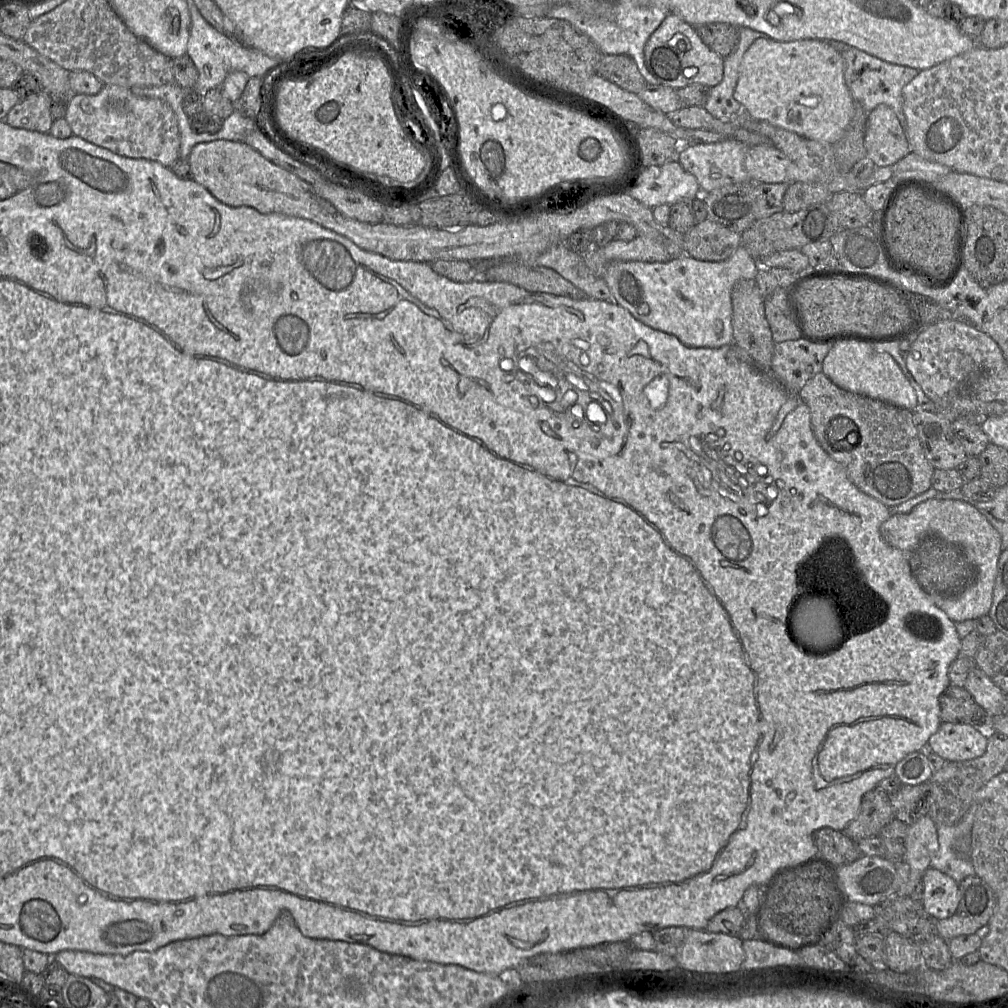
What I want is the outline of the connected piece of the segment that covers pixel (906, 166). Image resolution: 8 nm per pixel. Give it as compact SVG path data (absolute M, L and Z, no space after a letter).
M910 151L905 157L892 166L890 178L885 179L881 183L887 182L890 179L892 179L893 182L902 182L903 184L910 182L920 182L921 180L935 182L951 171L952 169L946 165L926 160L915 152Z

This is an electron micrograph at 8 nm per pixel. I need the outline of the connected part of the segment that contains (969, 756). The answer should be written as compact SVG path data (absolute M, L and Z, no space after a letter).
M941 723L928 740L925 751L932 751L946 762L972 760L987 748L987 730L969 724Z

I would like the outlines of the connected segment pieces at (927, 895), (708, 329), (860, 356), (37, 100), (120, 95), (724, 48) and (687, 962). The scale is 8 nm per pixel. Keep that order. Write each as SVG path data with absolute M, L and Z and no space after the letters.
M932 867L928 868L922 878L922 906L934 919L946 919L954 915L959 904L958 883Z
M741 245L733 255L720 262L701 261L691 256L680 256L668 262L611 261L603 269L603 279L614 302L635 319L659 332L676 338L693 348L719 348L733 344L732 291L744 279L755 279L757 261Z
M852 340L832 344L823 361L823 373L837 386L849 392L915 411L920 408L917 394L894 358L876 350L874 343Z
M41 90L21 99L12 107L4 121L14 128L49 133L53 123L49 94Z
M104 85L94 95L72 94L64 118L74 135L130 158L157 161L170 167L180 158L180 133L170 105L117 85Z
M709 23L695 26L702 41L713 51L725 58L737 47L740 30L727 23Z
M690 929L674 956L678 966L693 974L724 976L734 973L745 959L739 936Z

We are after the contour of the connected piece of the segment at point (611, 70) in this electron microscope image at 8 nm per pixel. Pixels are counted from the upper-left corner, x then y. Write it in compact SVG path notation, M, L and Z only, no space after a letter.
M602 55L597 74L620 88L638 94L648 84L635 61L627 55Z

